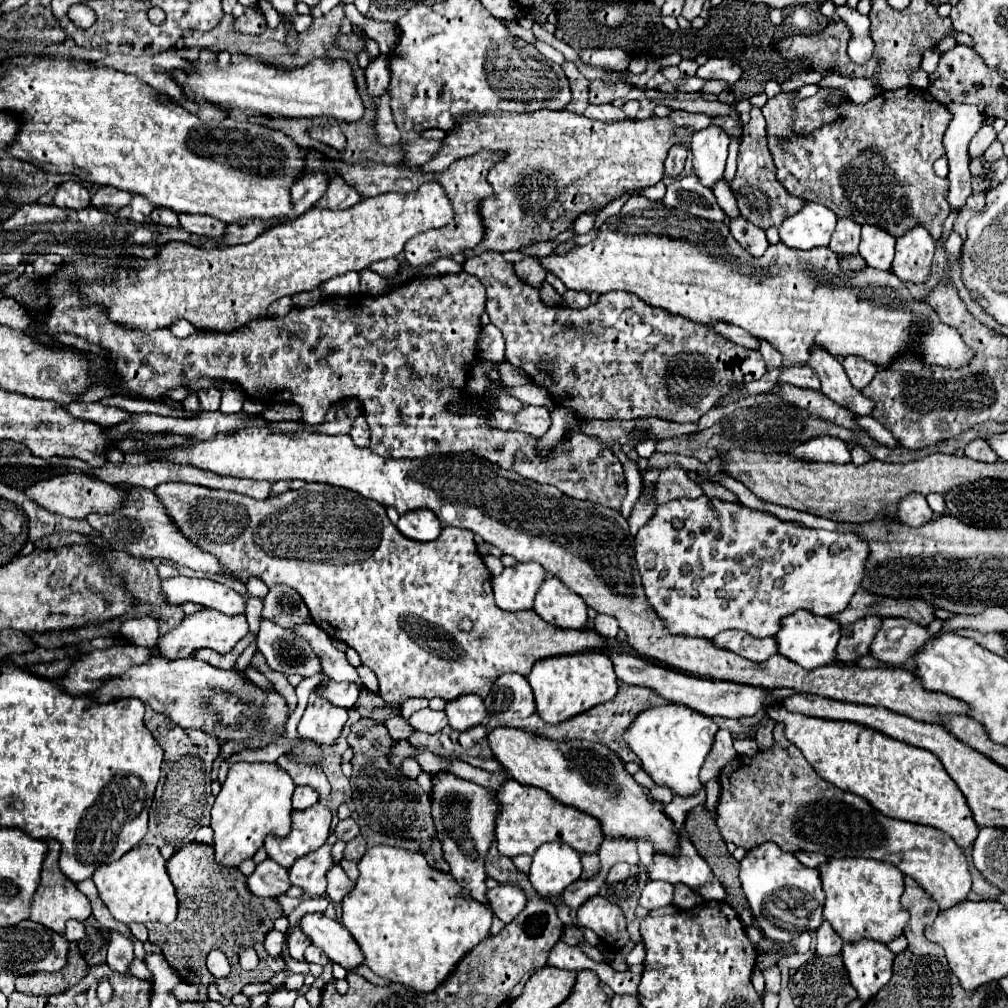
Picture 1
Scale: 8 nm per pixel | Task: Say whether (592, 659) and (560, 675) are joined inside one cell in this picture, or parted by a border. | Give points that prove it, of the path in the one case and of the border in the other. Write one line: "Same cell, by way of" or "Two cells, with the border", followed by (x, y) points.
Same cell, by way of (588, 663), (583, 672), (573, 688)

